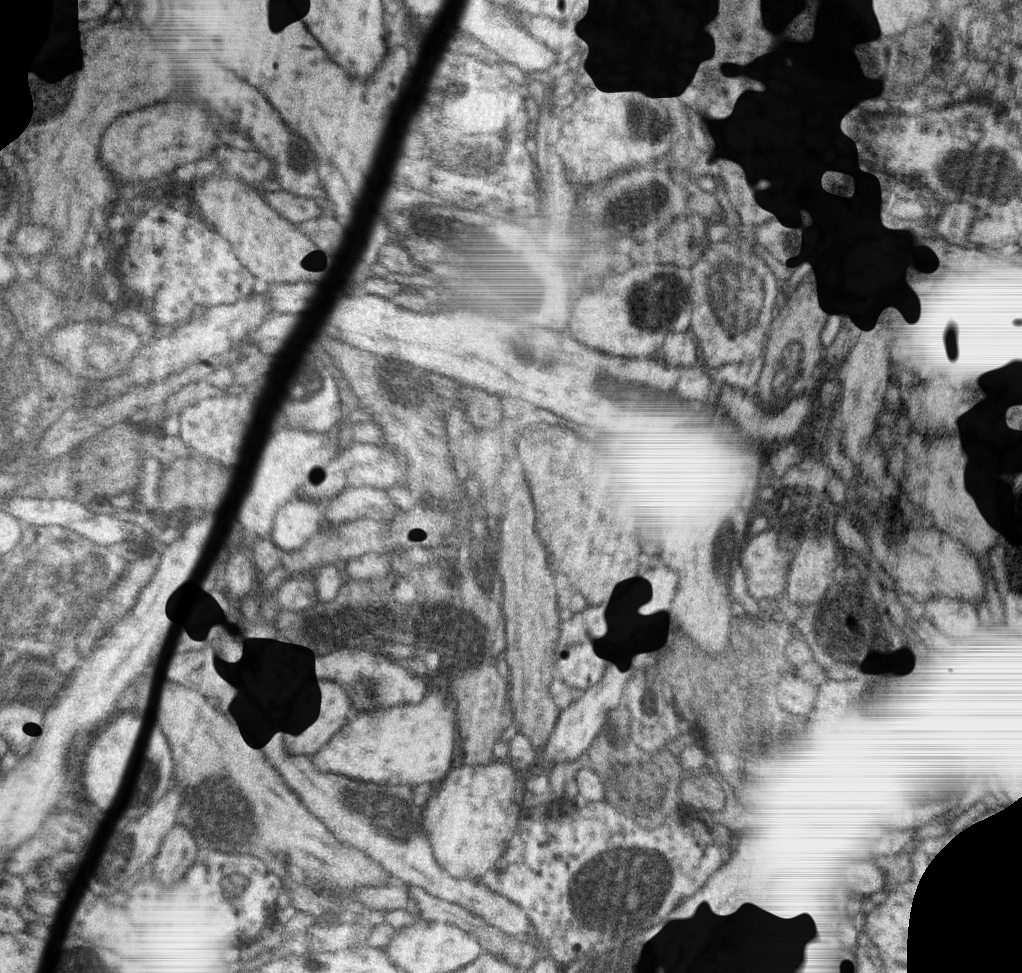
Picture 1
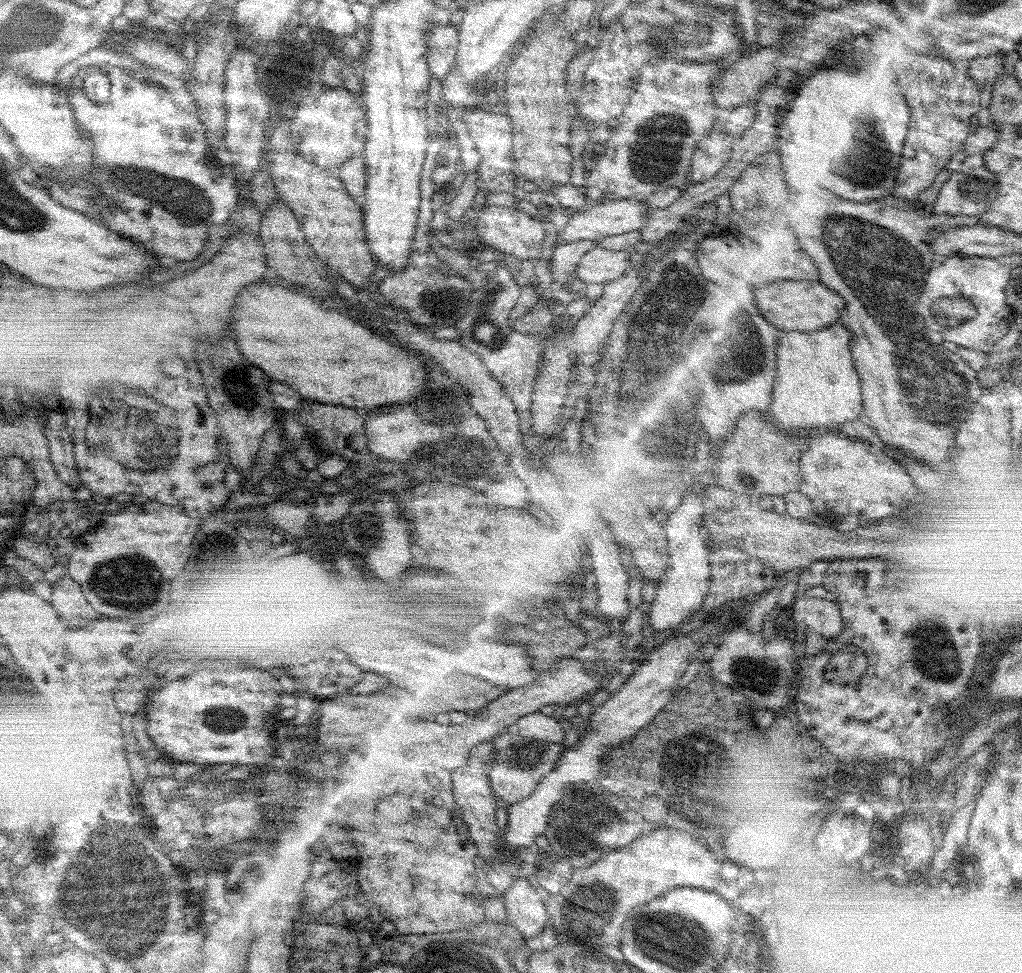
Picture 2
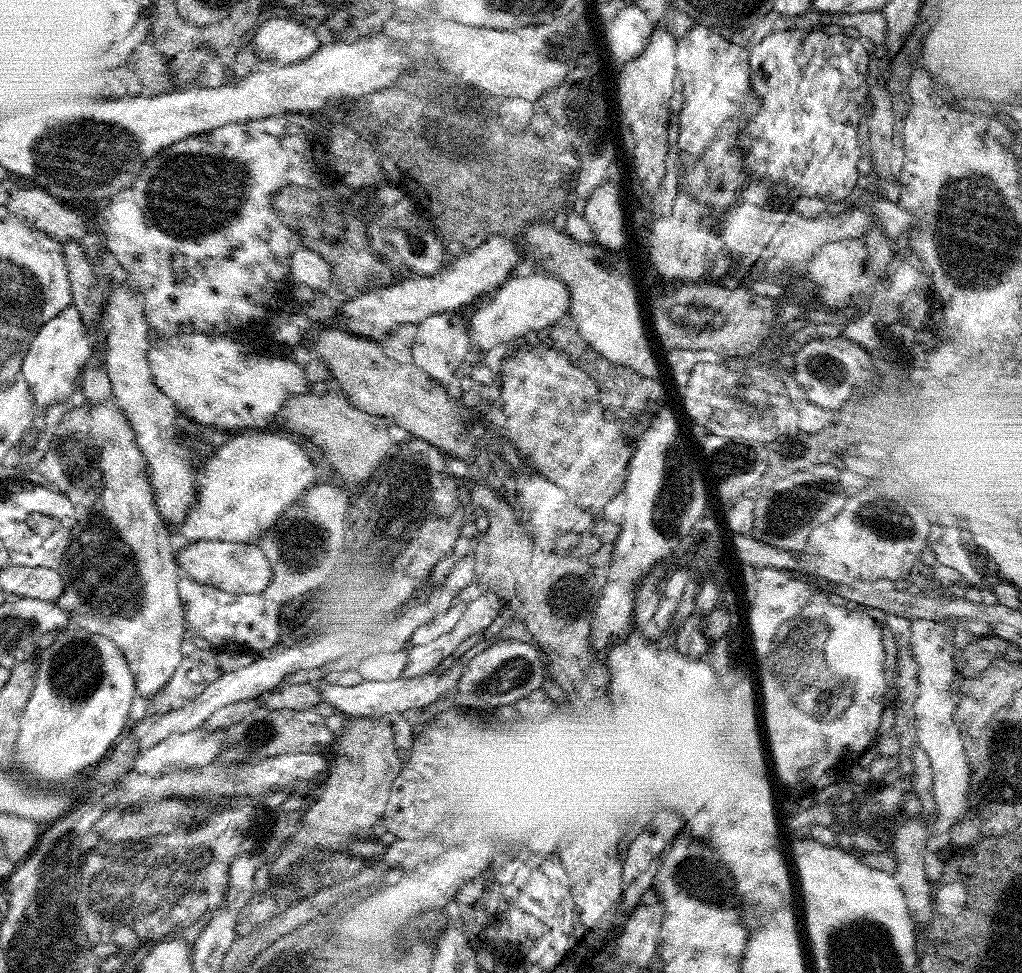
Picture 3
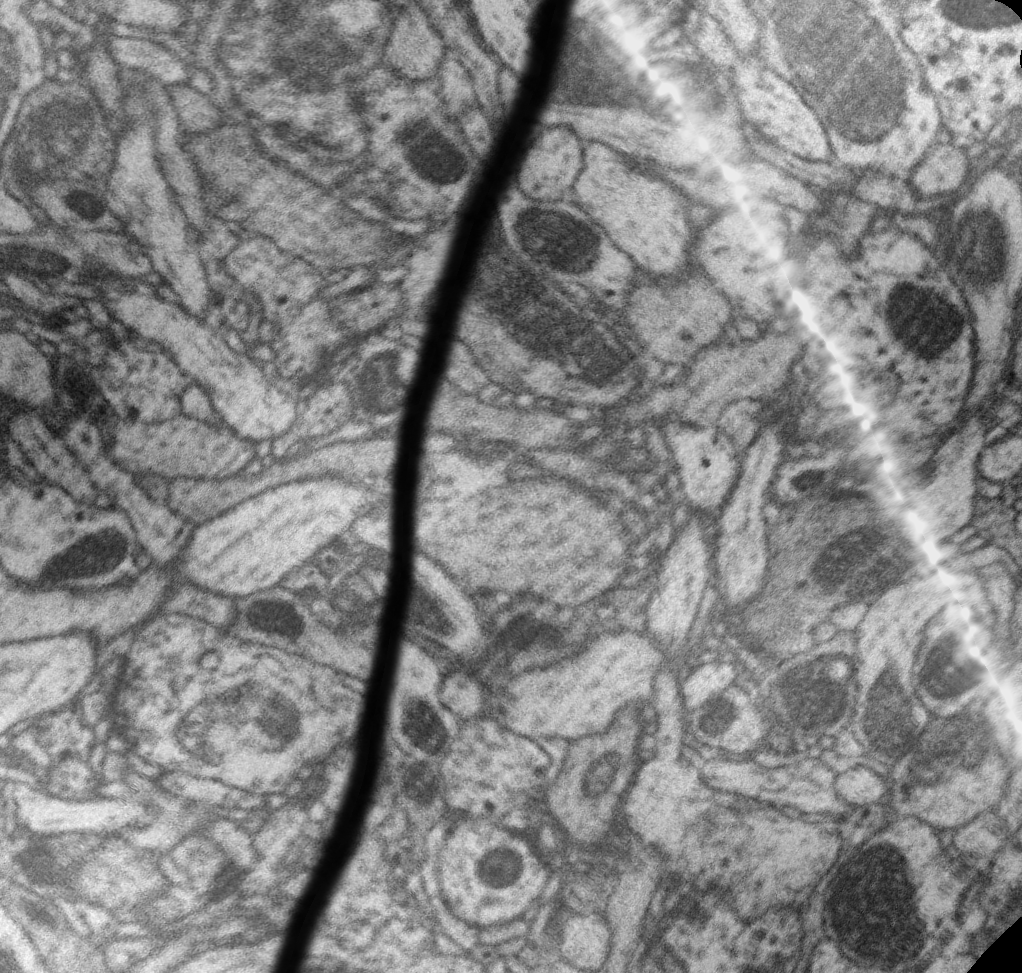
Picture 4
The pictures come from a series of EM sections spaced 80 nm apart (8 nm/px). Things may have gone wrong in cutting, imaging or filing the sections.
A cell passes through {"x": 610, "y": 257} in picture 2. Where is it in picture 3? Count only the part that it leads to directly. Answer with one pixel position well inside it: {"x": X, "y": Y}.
{"x": 378, "y": 667}

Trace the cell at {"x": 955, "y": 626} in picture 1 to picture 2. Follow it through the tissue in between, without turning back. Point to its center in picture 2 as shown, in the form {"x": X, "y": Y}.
{"x": 527, "y": 912}

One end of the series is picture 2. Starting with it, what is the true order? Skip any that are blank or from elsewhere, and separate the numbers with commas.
2, 4, 3, 1

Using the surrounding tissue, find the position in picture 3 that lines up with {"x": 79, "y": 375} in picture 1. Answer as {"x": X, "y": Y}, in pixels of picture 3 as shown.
{"x": 395, "y": 934}

